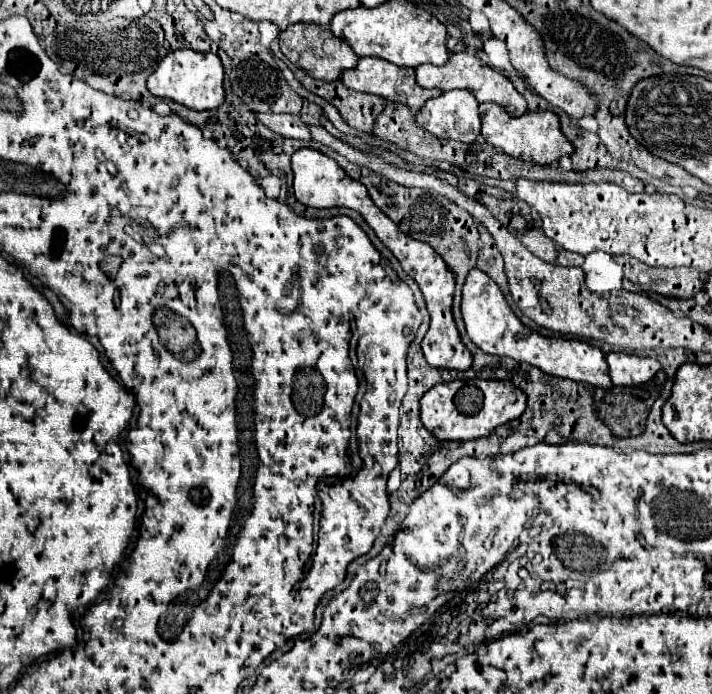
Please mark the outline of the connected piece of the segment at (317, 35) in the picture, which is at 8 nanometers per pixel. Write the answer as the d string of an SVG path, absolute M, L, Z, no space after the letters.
M295 23L295 25L287 27L279 35L279 47L281 47L283 55L295 67L305 69L305 73L309 73L311 77L323 79L323 81L339 79L341 73L345 69L353 69L357 65L357 59L359 59L345 41L337 39L329 31L329 27L321 27L321 25L315 25L315 23Z

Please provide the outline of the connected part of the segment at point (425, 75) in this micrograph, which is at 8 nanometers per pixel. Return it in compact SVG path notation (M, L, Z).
M453 53L445 65L435 67L435 65L429 65L429 63L427 63L427 65L417 67L415 73L417 73L417 85L421 85L421 87L425 87L425 89L429 89L429 87L437 87L437 89L441 89L441 91L467 89L467 91L473 93L473 97L475 97L479 103L493 101L493 103L501 105L503 109L507 109L507 113L513 115L513 117L521 117L521 115L527 111L525 99L523 99L521 93L511 85L511 81L509 81L503 73L491 69L489 65L485 65L481 59L477 59L477 57L471 55L471 53Z

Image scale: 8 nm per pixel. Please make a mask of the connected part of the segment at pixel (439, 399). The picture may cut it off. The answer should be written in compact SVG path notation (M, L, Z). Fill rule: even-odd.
M463 379L437 383L421 397L421 423L433 433L439 441L473 441L487 437L499 425L519 419L525 411L527 395L517 389L509 379L503 381L485 381L485 379ZM457 395L457 407L455 407Z

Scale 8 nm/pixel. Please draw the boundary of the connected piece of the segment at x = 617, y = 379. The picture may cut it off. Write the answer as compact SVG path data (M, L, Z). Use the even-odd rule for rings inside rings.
M609 353L607 363L615 387L635 387L647 383L661 369L661 365L655 359L625 353Z

